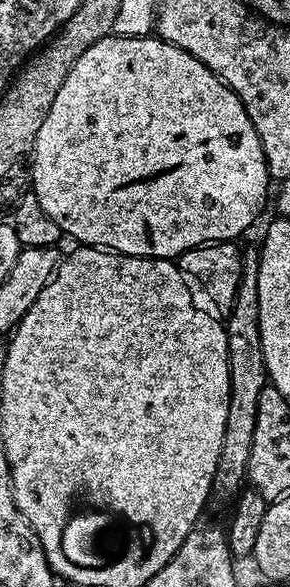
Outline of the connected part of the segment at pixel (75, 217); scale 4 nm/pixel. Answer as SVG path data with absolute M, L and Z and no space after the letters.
M109 36L98 40L98 44L94 44L90 48L86 48L86 52L82 52L82 56L78 56L78 64L74 64L74 68L70 68L70 72L66 76L66 84L62 84L62 88L58 88L58 96L54 96L54 105L50 107L50 112L46 116L46 120L42 120L42 128L38 128L38 140L36 141L36 150L32 153L30 163L30 190L35 194L38 204L42 204L42 208L46 208L46 212L50 212L50 216L54 216L54 220L59 224L61 231L65 235L68 234L72 238L77 238L77 243L85 246L95 246L113 251L118 254L129 254L130 256L138 256L139 258L166 258L175 260L181 254L185 254L188 250L192 250L195 246L207 246L210 242L230 242L239 239L239 234L244 234L256 222L256 217L264 210L264 201L269 201L270 190L268 194L268 185L270 179L268 177L268 165L266 164L266 156L262 148L262 140L258 136L258 132L254 132L254 124L250 124L250 116L246 116L246 108L242 104L242 100L238 100L238 96L226 85L218 76L214 76L214 72L210 72L210 68L206 68L206 64L202 64L202 60L198 60L194 56L190 56L190 52L186 52L182 48L178 48L174 44L165 42L159 36L145 36L142 38L125 38L123 36Z

